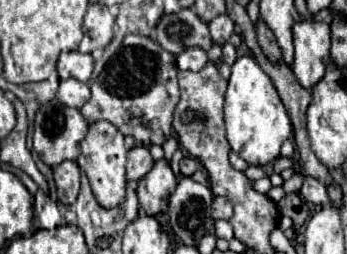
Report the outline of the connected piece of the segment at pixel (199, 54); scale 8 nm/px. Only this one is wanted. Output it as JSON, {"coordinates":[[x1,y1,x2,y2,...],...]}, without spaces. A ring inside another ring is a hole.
{"coordinates":[[185,48,177,54,177,68,179,70,199,70,207,64,207,52,203,48]]}

